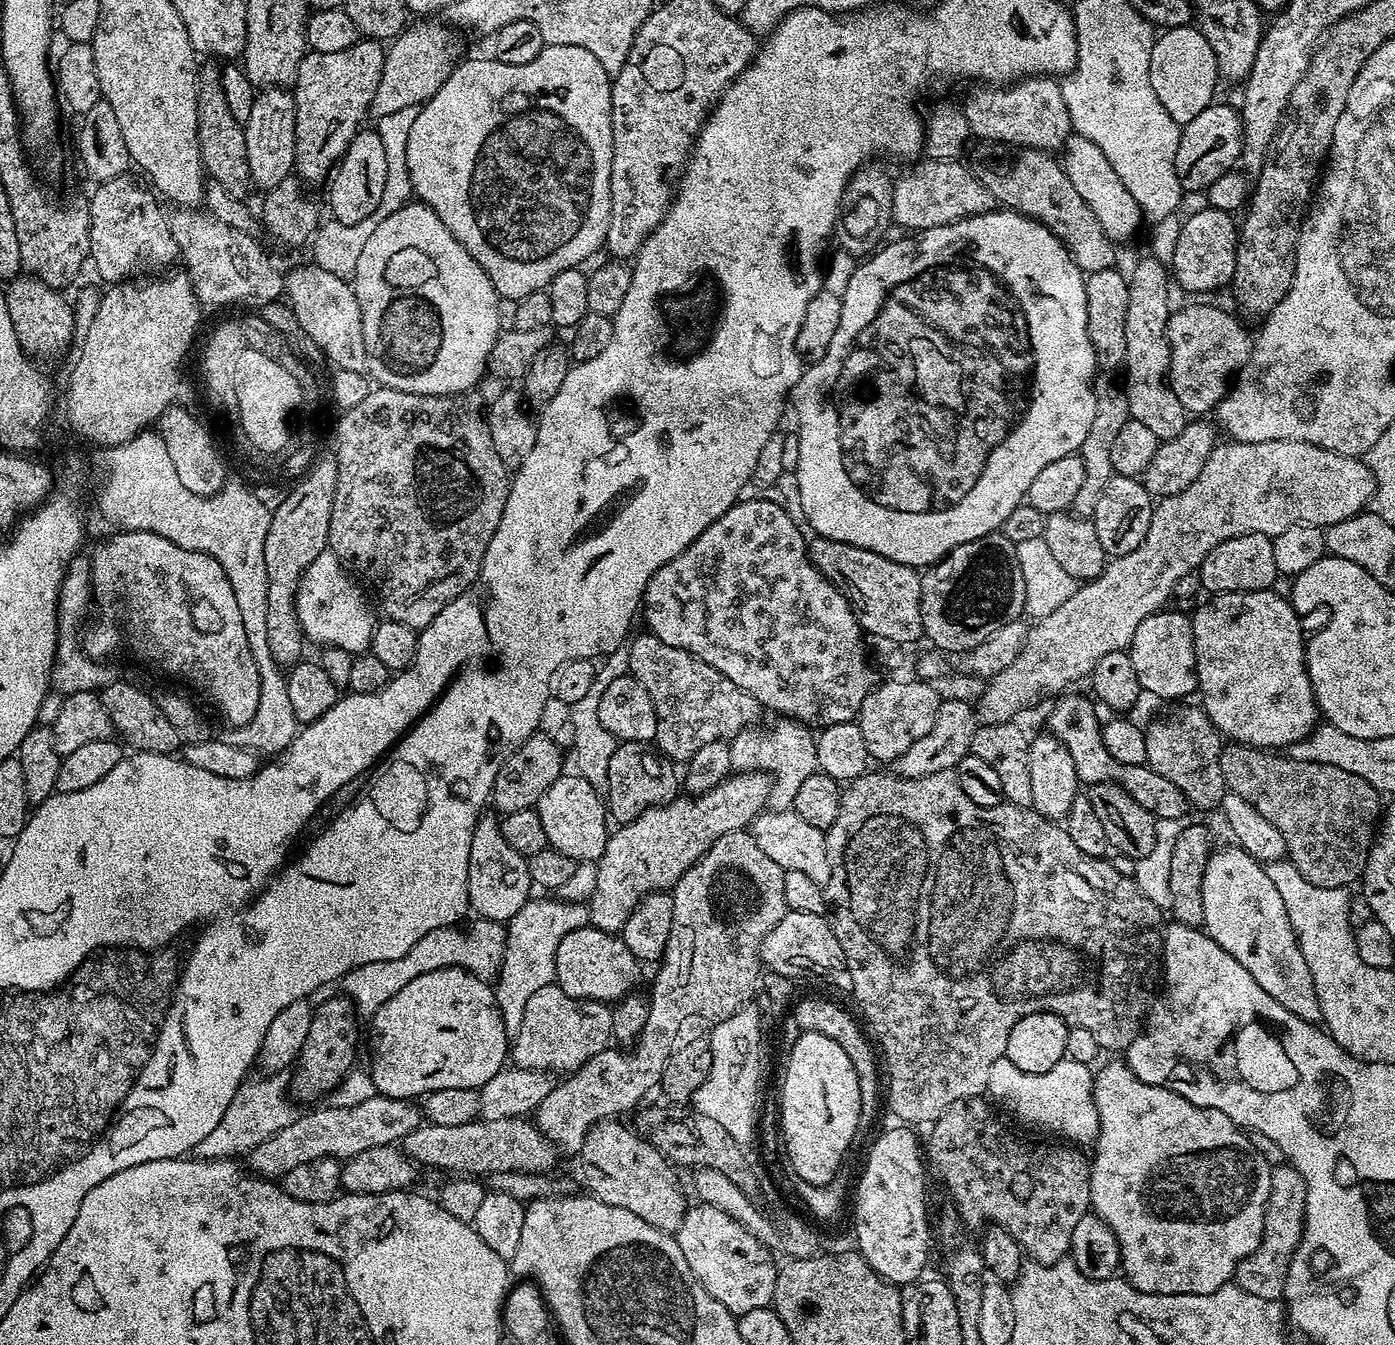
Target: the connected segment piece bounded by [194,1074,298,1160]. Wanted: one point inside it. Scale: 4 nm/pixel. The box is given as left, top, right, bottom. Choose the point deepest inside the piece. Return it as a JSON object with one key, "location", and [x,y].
{"location":[260,1108]}

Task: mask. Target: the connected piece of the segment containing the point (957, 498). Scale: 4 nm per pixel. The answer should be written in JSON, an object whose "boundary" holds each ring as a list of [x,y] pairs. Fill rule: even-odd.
{"boundary":[[[993,210],[984,212],[980,216],[968,216],[965,220],[956,220],[952,224],[943,224],[908,234],[905,240],[896,240],[893,244],[885,243],[879,250],[871,253],[863,262],[857,263],[847,277],[848,285],[840,296],[842,302],[842,319],[838,321],[838,331],[830,342],[830,350],[817,364],[807,365],[800,373],[800,381],[792,389],[791,403],[796,403],[796,424],[798,427],[798,464],[794,473],[796,488],[800,491],[800,508],[808,519],[808,524],[813,528],[816,536],[825,536],[827,540],[837,540],[853,544],[866,550],[874,550],[894,562],[909,564],[917,570],[936,563],[940,557],[948,553],[959,544],[970,542],[974,538],[991,536],[997,530],[1003,529],[1006,518],[1010,518],[1010,510],[1014,510],[1019,504],[1025,503],[1030,482],[1050,462],[1058,462],[1058,458],[1079,453],[1082,442],[1086,442],[1086,434],[1090,431],[1090,422],[1094,422],[1092,413],[1092,386],[1094,383],[1094,357],[1090,334],[1086,330],[1086,276],[1076,265],[1071,254],[1064,248],[1064,243],[1056,237],[1044,224],[1024,216],[1020,212],[1011,210]]]}

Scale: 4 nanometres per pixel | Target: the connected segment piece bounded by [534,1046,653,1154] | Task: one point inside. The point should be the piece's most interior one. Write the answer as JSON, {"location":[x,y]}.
{"location":[566,1116]}

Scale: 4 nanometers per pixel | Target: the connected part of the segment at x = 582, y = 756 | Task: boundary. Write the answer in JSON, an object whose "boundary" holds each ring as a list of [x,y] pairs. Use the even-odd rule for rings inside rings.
{"boundary":[[[627,647],[611,652],[601,661],[596,671],[595,680],[590,688],[590,693],[586,694],[586,698],[579,699],[577,703],[570,706],[570,712],[572,712],[573,718],[577,720],[572,730],[575,773],[585,778],[586,782],[590,783],[590,786],[593,787],[594,792],[603,800],[606,800],[609,796],[609,764],[618,741],[616,736],[610,734],[598,720],[598,702],[601,700],[602,690],[606,686],[610,686],[610,683],[614,682],[615,678],[627,675],[629,673],[628,668],[629,652]]]}

